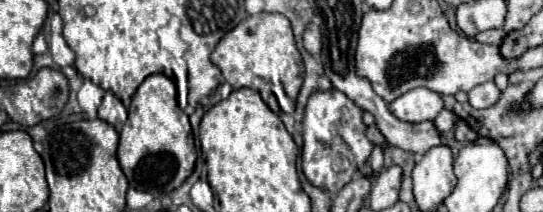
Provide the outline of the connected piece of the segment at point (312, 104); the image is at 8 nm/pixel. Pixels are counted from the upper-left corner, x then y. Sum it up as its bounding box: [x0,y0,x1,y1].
[302,89,372,193]

